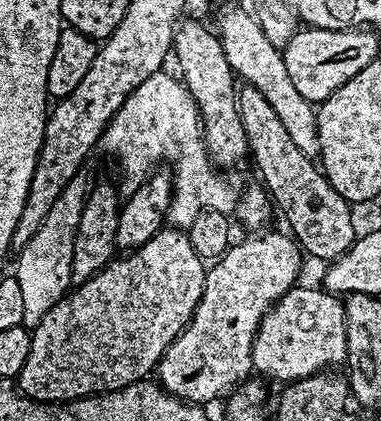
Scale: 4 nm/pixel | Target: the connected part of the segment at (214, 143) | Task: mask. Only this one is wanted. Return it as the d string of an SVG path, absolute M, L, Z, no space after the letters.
M182 21L178 25L177 35L173 37L172 53L175 58L177 54L177 66L181 69L181 78L185 81L186 88L189 89L188 97L197 104L205 148L214 163L224 168L247 158L247 141L241 109L237 106L238 79L231 64L227 64L220 37L210 27L209 30L201 22Z

